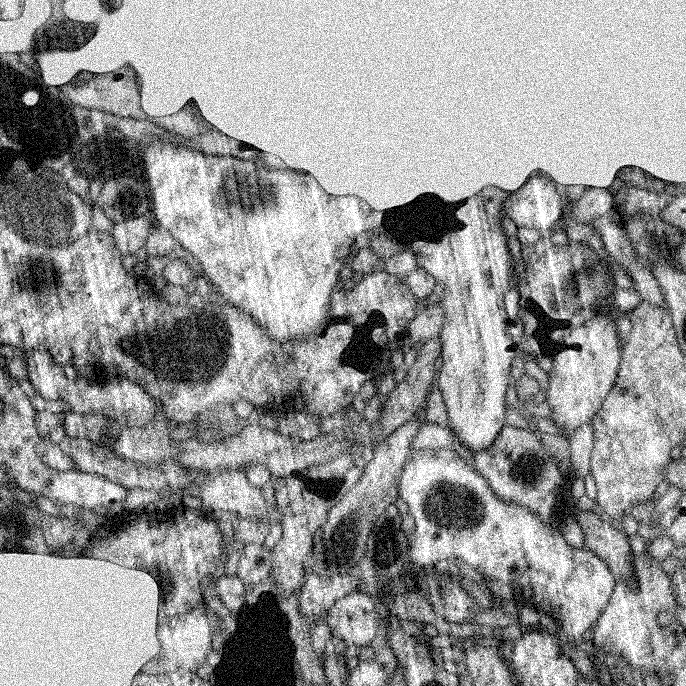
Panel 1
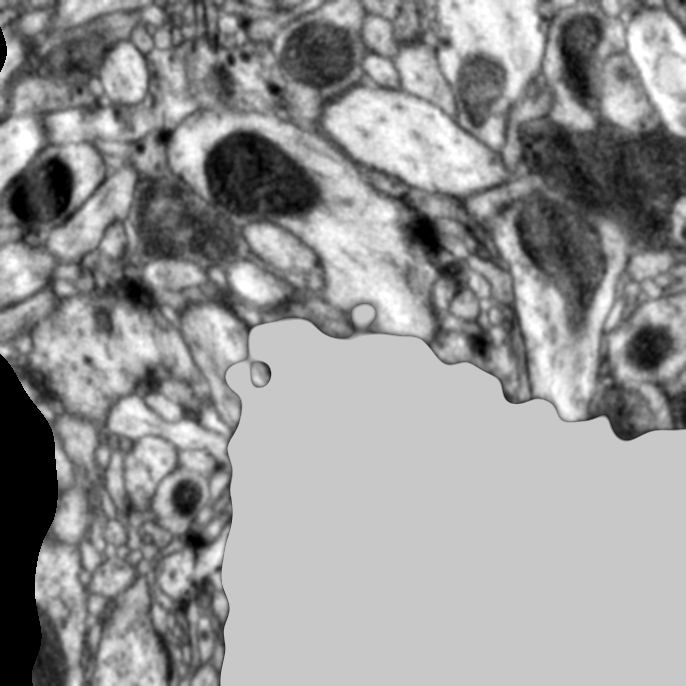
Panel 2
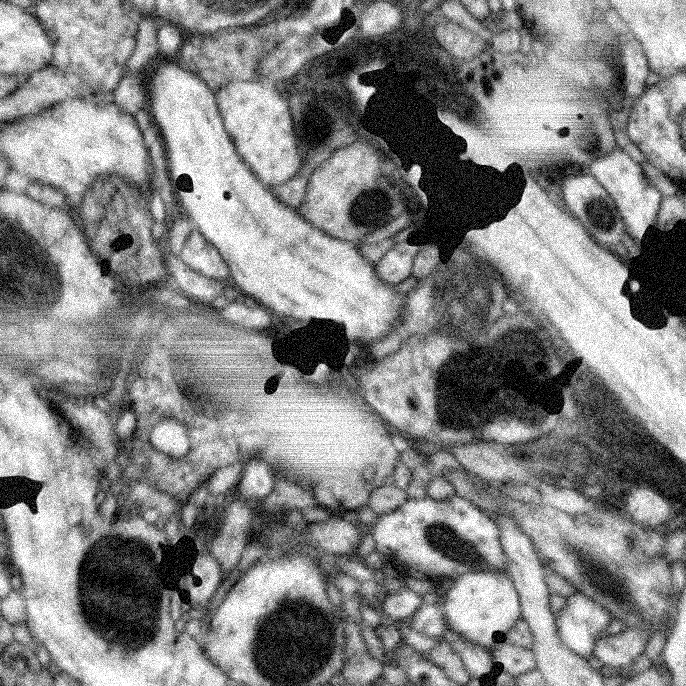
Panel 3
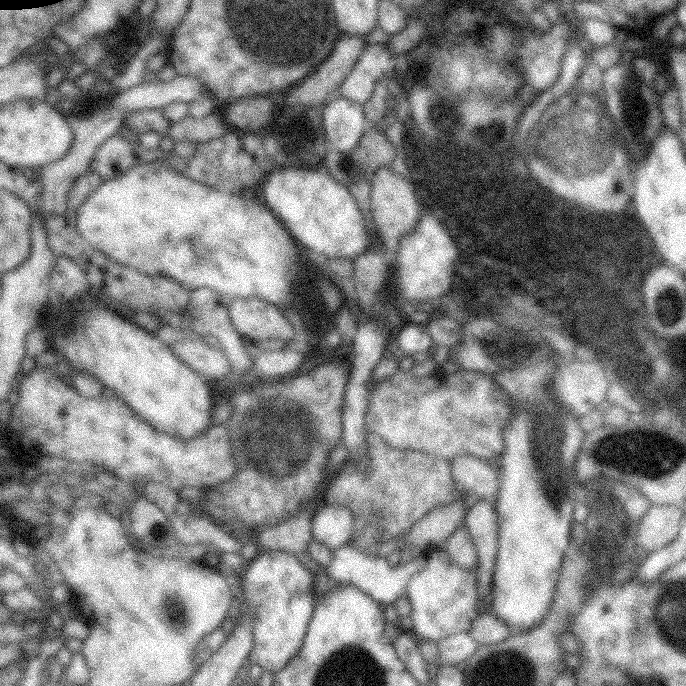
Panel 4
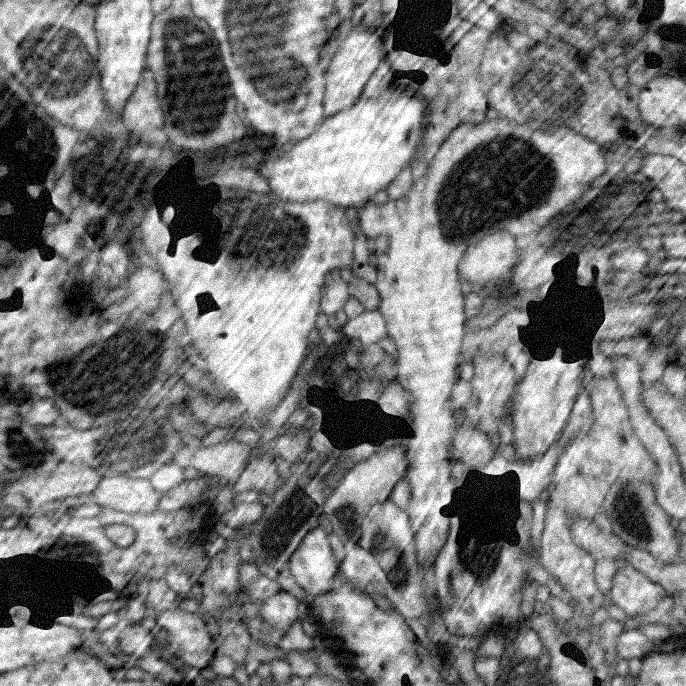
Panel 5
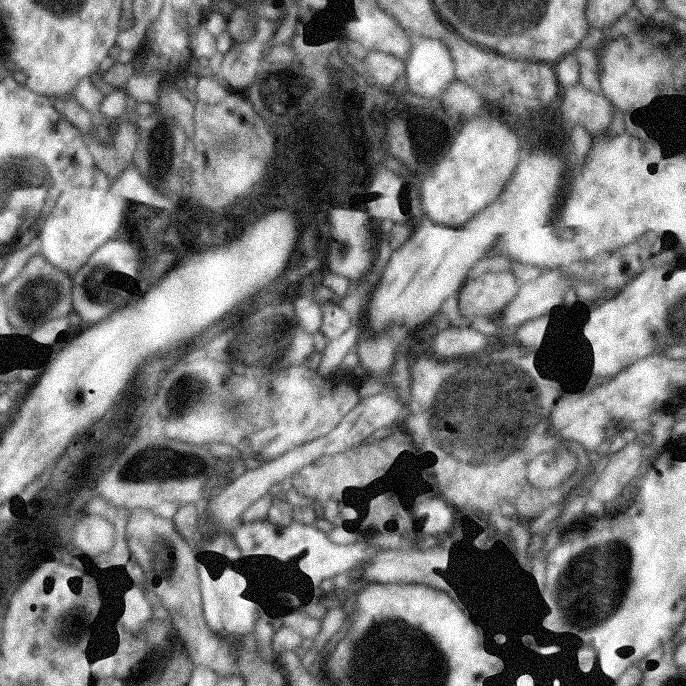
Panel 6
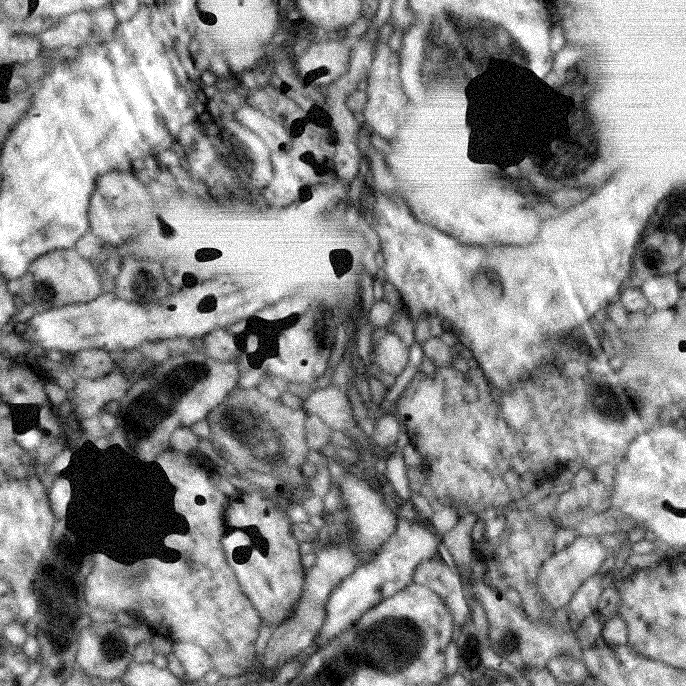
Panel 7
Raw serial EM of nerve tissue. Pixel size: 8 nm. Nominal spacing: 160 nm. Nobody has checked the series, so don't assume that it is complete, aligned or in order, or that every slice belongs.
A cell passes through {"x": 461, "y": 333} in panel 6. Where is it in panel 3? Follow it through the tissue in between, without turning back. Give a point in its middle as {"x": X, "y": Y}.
{"x": 253, "y": 319}

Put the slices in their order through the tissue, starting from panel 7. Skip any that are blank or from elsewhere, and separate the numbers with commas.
7, 1, 5, 2, 4, 6, 3

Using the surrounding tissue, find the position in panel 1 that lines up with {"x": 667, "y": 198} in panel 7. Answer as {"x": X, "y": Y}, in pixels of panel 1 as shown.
{"x": 119, "y": 141}

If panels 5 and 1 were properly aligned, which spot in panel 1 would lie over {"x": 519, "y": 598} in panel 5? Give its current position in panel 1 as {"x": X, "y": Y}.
{"x": 575, "y": 521}

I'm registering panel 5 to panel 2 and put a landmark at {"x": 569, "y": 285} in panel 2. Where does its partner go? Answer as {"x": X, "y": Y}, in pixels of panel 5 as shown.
{"x": 255, "y": 304}

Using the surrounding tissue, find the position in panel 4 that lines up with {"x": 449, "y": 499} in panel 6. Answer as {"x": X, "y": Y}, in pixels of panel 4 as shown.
{"x": 306, "y": 521}

